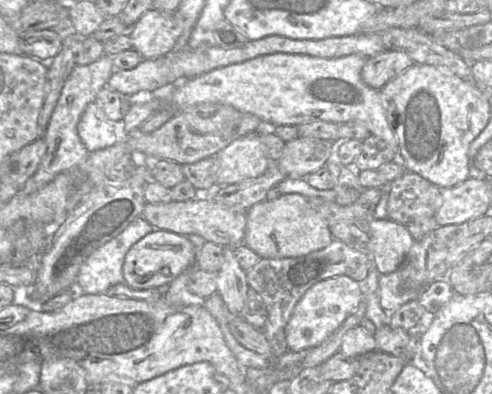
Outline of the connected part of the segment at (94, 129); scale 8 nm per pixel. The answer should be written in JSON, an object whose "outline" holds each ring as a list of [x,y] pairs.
{"outline":[[[90,102],[86,106],[77,124],[77,131],[89,153],[117,143],[114,123],[106,119],[96,103]]]}

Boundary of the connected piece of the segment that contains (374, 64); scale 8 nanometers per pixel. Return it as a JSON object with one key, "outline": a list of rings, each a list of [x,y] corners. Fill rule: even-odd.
{"outline":[[[384,50],[367,58],[361,70],[361,78],[369,87],[380,90],[387,82],[406,71],[413,64],[410,56],[403,50]]]}

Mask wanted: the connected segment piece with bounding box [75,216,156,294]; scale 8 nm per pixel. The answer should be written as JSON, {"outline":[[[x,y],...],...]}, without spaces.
{"outline":[[[143,216],[136,217],[122,232],[87,257],[80,267],[75,290],[85,294],[100,294],[124,282],[122,267],[126,253],[155,229]]]}

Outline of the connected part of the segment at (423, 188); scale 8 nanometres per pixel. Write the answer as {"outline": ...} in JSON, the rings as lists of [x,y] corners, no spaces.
{"outline":[[[406,171],[389,183],[387,191],[387,218],[405,226],[415,241],[439,227],[435,216],[442,204],[442,194],[438,186],[414,172]]]}

